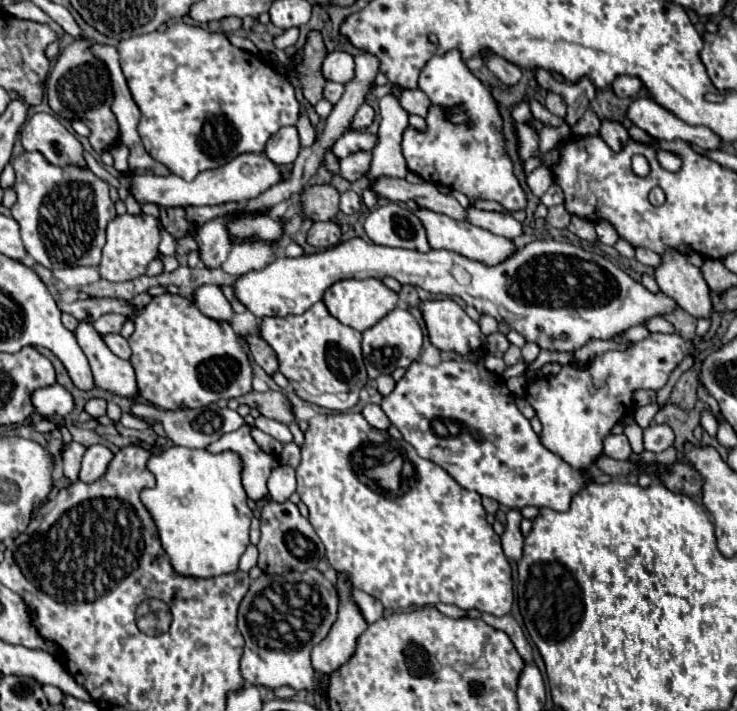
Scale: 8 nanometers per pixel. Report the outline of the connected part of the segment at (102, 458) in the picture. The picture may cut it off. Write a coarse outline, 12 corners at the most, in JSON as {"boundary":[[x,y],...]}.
{"boundary":[[105,446],[85,450],[79,480],[105,474],[113,452]]}

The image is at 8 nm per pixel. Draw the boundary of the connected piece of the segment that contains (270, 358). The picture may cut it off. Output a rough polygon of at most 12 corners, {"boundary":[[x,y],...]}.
{"boundary":[[249,334],[249,350],[269,376],[279,372],[279,360],[259,334]]}

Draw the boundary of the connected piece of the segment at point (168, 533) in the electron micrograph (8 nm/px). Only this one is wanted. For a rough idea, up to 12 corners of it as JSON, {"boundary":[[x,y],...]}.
{"boundary":[[173,446],[141,492],[181,576],[237,570],[251,508],[233,452]]}

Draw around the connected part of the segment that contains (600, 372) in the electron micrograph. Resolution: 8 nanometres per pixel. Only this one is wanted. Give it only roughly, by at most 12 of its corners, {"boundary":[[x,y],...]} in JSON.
{"boundary":[[649,334],[537,378],[541,442],[589,470],[603,438],[691,352]]}

